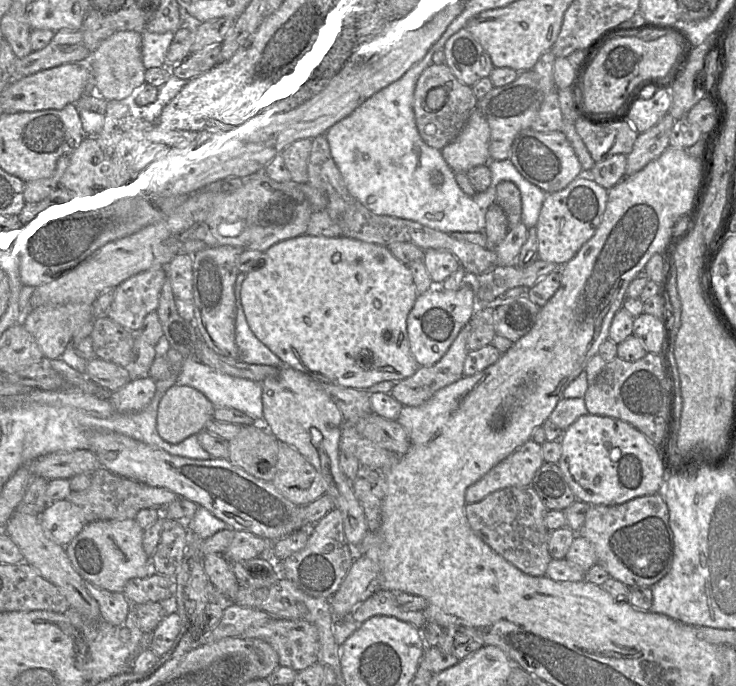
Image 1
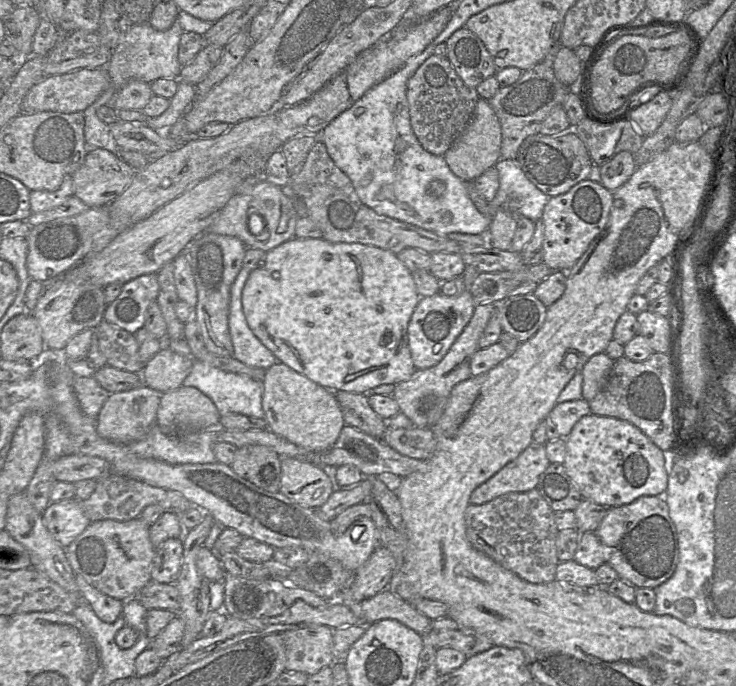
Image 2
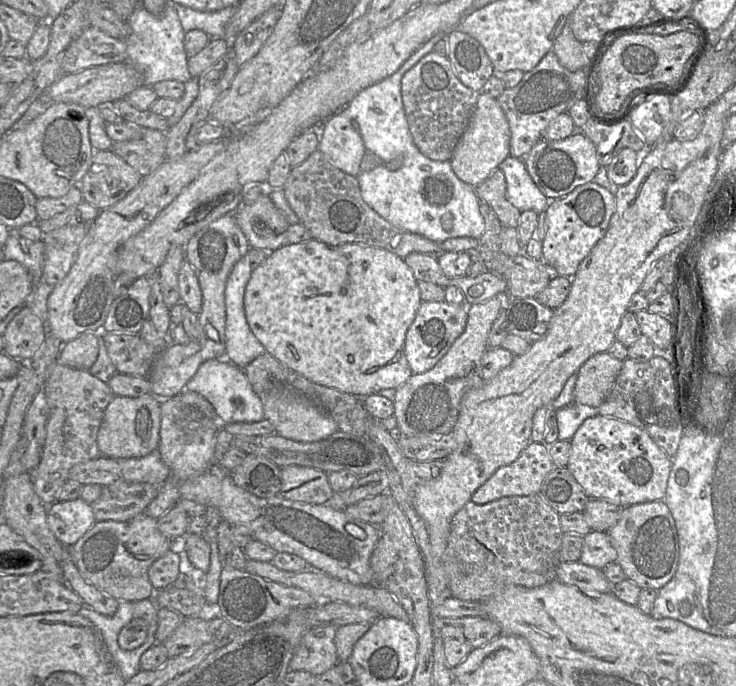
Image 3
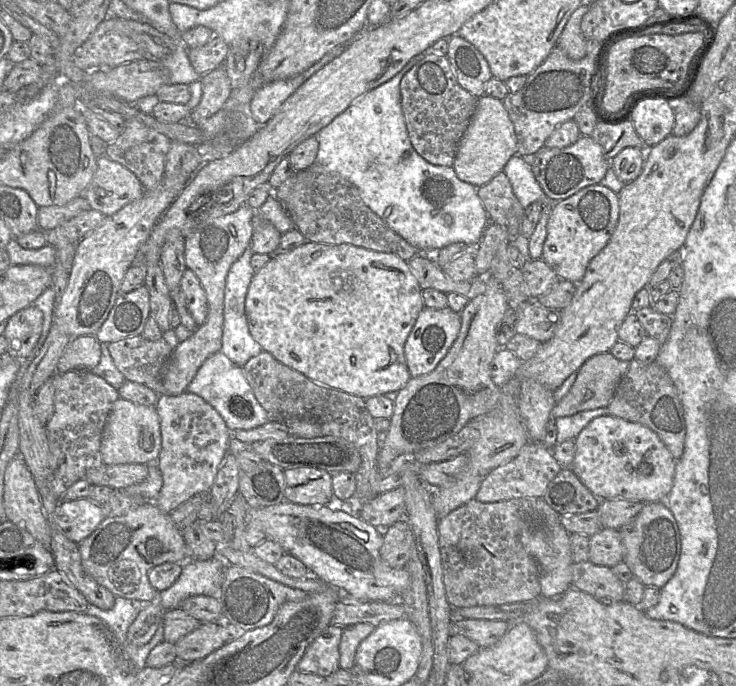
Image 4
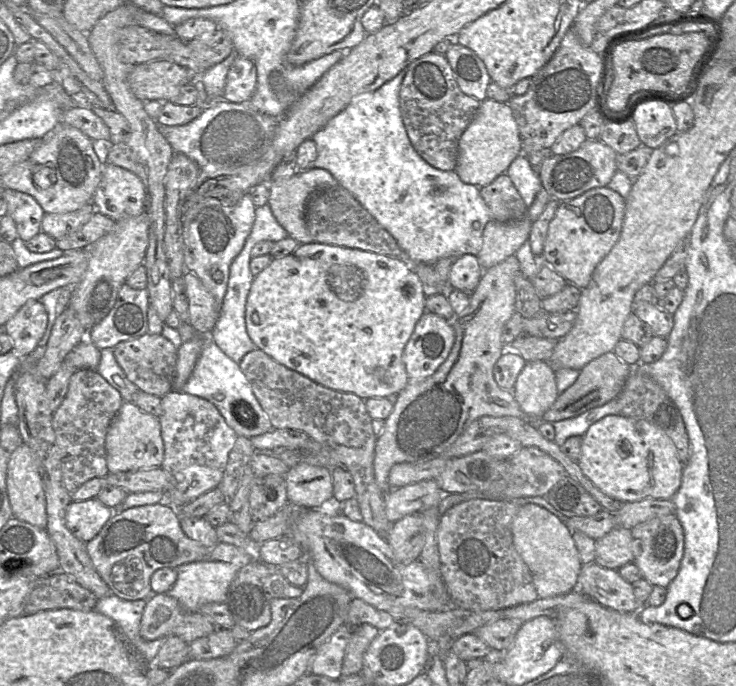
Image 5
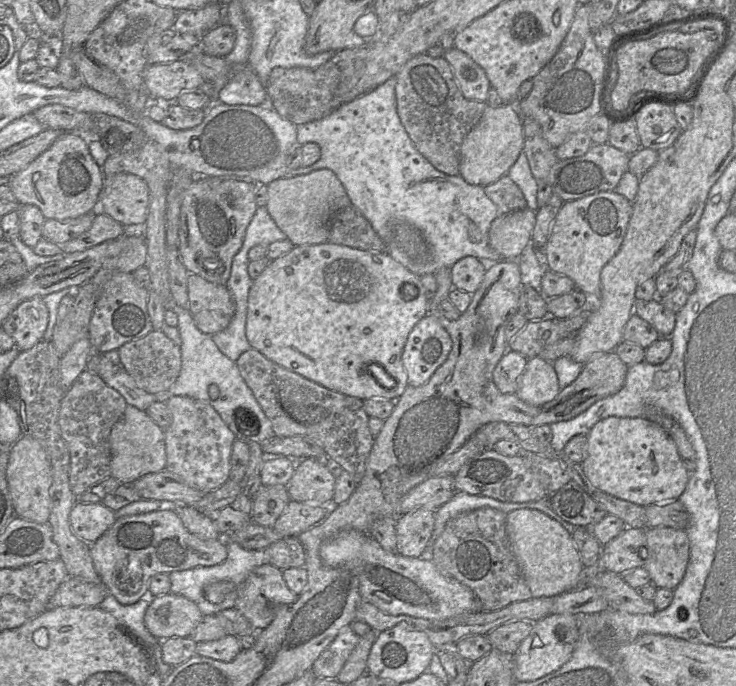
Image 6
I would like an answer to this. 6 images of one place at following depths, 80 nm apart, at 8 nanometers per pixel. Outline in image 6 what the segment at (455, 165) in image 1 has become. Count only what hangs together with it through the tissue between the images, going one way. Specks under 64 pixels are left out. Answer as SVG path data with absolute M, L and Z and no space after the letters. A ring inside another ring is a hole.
M515 104L488 106L462 142L459 175L468 184L486 187L507 174L523 151L523 146L523 126Z

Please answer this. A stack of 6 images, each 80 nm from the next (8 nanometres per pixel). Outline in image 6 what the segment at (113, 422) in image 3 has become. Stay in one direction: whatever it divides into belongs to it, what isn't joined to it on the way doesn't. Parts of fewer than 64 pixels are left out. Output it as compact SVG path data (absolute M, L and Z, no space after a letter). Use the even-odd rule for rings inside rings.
M127 404L123 416L112 427L109 445L111 450L111 475L121 484L132 484L140 477L166 468L164 431L146 411Z

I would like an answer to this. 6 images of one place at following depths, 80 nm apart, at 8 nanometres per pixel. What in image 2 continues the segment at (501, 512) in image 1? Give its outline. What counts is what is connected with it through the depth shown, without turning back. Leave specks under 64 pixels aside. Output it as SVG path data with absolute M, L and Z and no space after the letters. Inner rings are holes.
M537 488L507 493L484 504L468 504L465 510L466 537L476 550L523 580L533 584L548 583L556 579L560 562L556 550L559 531L554 515Z

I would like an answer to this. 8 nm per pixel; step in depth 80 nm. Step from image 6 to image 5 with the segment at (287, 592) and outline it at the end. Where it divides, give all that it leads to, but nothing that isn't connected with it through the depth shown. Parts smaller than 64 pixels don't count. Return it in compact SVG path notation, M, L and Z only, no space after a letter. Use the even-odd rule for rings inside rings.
M254 559L242 567L229 585L226 603L233 615L235 625L250 632L264 627L271 620L271 600L274 598L297 598L302 587L289 583L279 571L279 567Z

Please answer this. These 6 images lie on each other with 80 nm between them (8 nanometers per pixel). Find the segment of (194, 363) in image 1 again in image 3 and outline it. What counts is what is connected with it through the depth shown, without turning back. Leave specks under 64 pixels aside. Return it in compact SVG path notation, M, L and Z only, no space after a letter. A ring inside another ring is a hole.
M225 358L210 359L202 363L186 383L185 389L206 398L213 406L220 424L259 422L264 419L262 399L253 391L243 370Z

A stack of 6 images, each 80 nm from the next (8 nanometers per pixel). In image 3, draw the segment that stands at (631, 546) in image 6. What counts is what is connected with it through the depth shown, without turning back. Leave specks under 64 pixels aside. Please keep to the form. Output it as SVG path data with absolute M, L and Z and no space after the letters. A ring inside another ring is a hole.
M591 530L583 536L583 547L579 562L603 569L617 559L617 551L611 545L606 531Z

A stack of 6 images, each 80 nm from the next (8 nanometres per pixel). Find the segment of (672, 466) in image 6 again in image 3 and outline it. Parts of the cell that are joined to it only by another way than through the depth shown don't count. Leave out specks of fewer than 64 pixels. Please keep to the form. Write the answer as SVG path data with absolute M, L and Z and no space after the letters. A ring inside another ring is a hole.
M596 415L584 420L570 439L570 445L571 451L566 467L589 498L606 500L622 507L664 500L672 457L668 456L646 431L620 419Z

